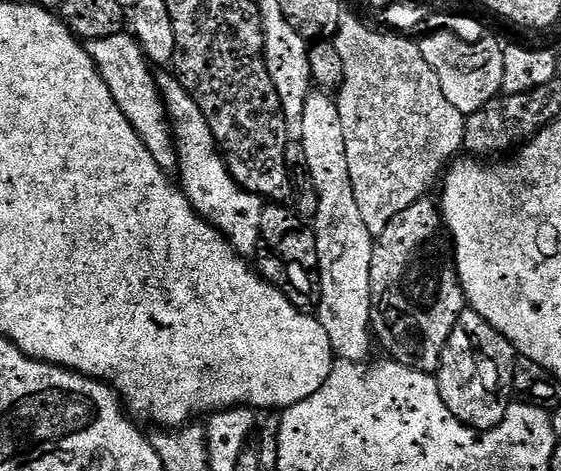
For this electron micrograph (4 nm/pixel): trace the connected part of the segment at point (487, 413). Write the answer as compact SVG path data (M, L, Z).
M464 308L457 316L457 324L453 324L453 332L449 332L437 371L439 395L445 400L445 408L472 430L482 432L500 426L513 402L516 357L511 342L485 316Z

